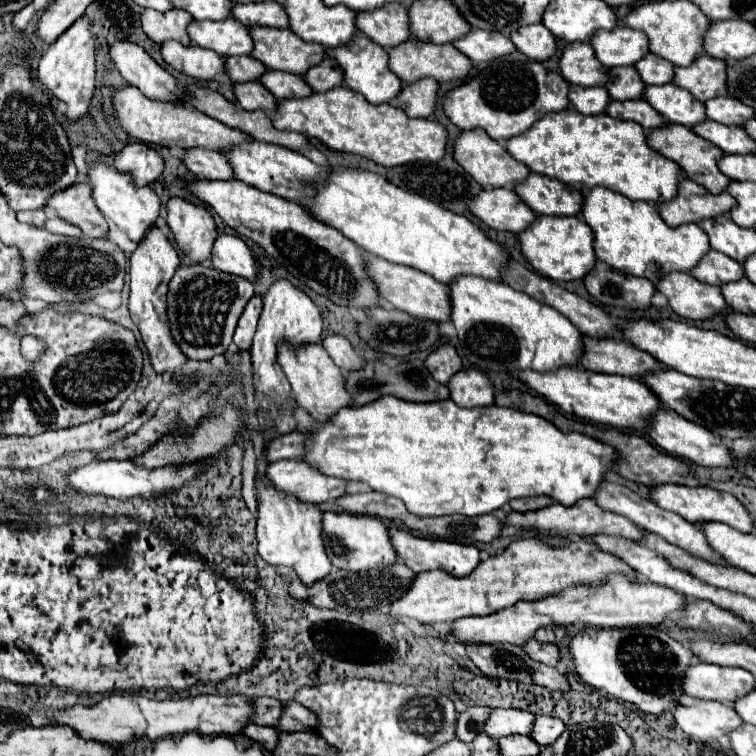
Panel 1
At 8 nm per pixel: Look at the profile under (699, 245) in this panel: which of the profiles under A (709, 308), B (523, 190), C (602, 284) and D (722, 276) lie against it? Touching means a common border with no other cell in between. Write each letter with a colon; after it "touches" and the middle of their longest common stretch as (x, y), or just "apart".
A: touches (672, 272)
B: touches (582, 205)
C: touches (625, 271)
D: touches (699, 261)

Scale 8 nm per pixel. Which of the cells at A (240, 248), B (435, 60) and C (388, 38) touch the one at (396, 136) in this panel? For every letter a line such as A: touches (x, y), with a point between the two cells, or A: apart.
A: apart
B: apart
C: apart

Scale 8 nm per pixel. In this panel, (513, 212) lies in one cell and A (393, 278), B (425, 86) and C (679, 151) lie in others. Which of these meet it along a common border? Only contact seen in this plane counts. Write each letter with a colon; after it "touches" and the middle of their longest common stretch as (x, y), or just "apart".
A: apart
B: apart
C: apart

